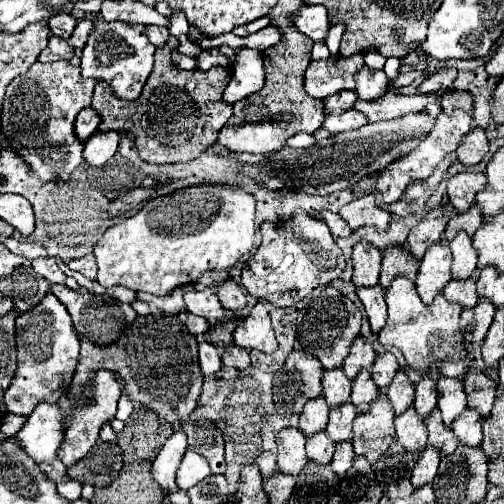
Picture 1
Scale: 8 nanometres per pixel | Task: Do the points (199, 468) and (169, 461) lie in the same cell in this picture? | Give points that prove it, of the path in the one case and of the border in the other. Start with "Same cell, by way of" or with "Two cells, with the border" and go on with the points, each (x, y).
Two cells, with the border (180, 490), (179, 484), (177, 483), (177, 471), (179, 470), (181, 461), (183, 460), (183, 457), (185, 456), (185, 453), (187, 452), (188, 448)

